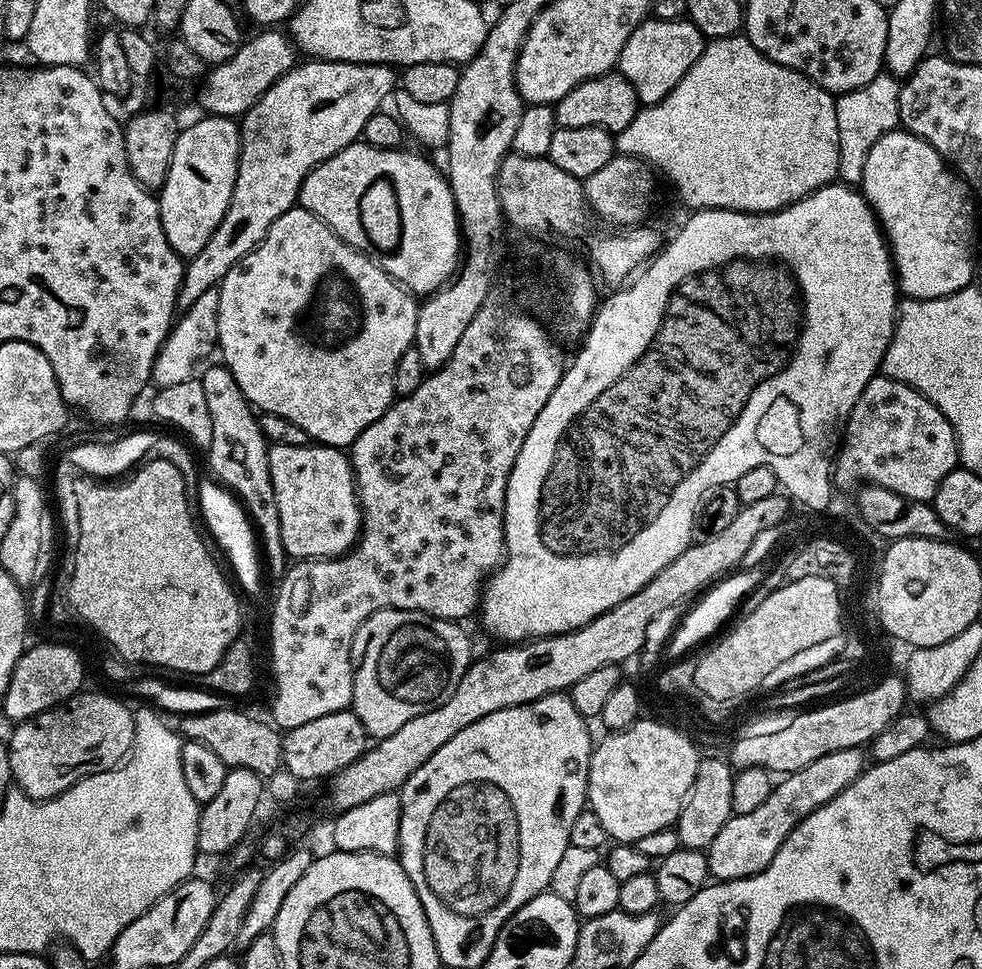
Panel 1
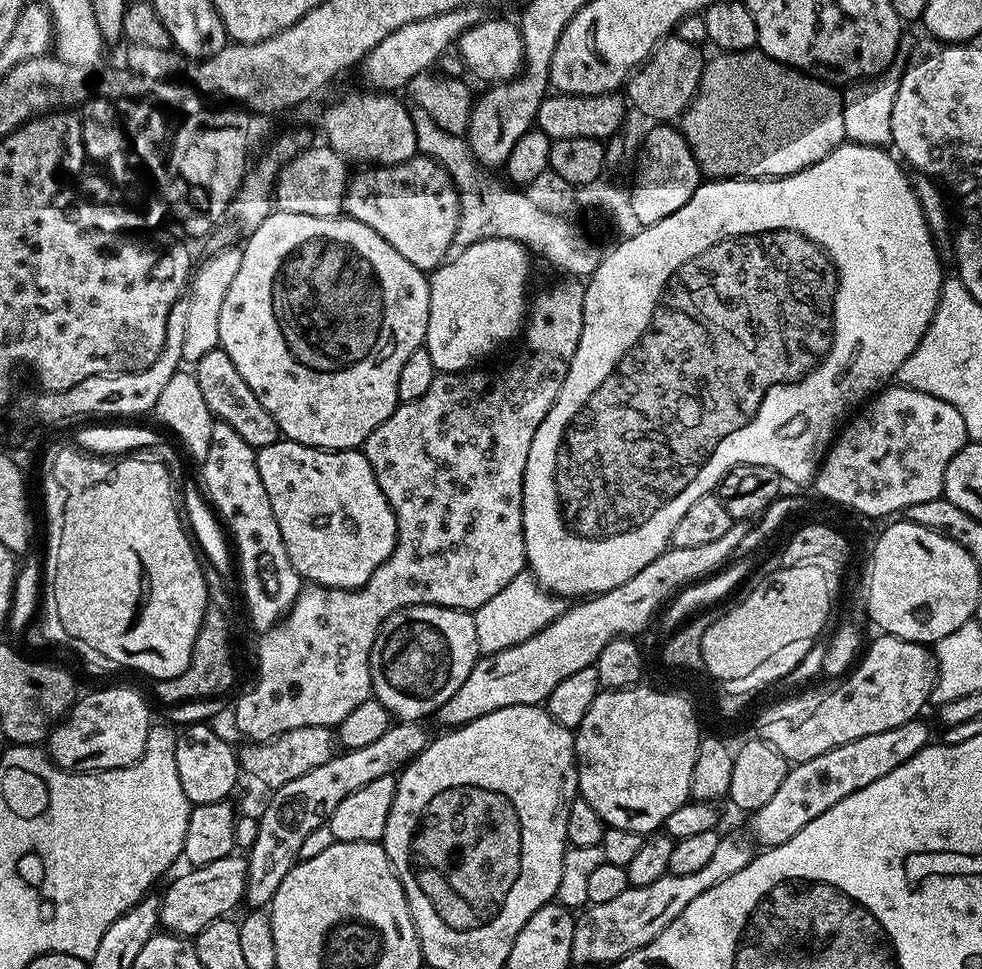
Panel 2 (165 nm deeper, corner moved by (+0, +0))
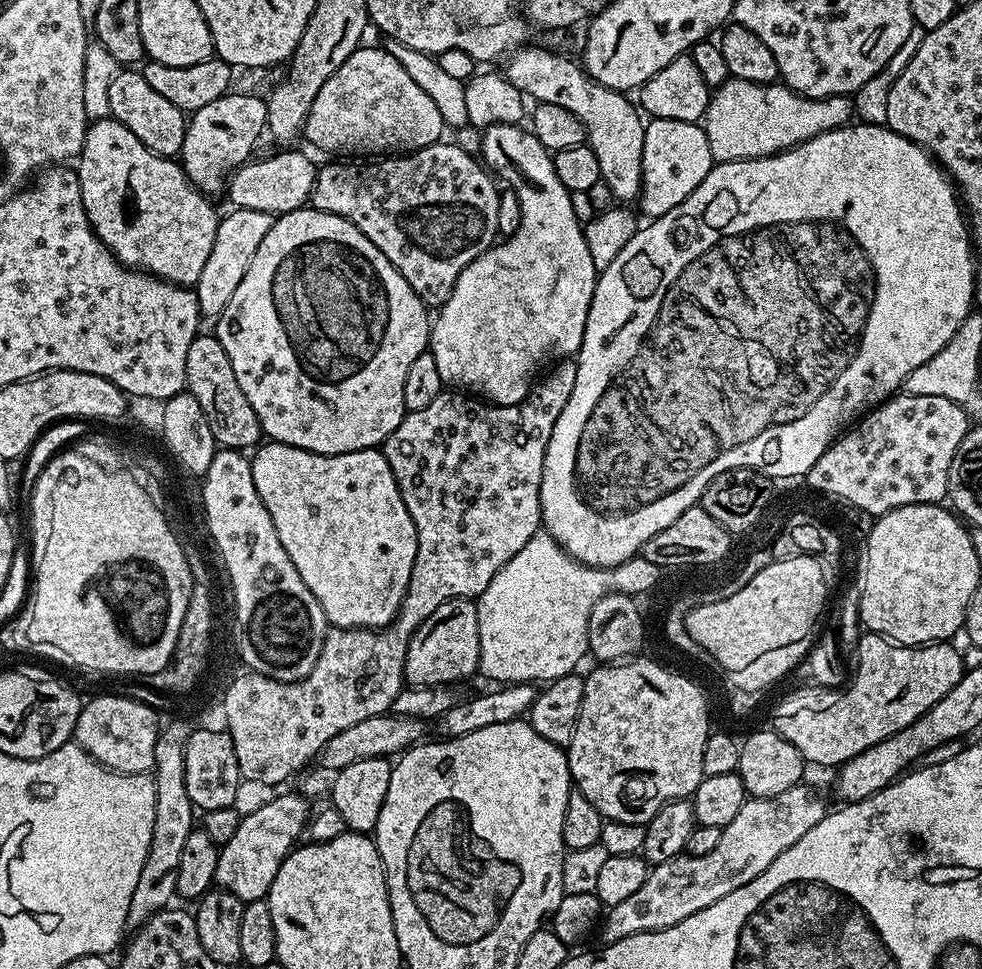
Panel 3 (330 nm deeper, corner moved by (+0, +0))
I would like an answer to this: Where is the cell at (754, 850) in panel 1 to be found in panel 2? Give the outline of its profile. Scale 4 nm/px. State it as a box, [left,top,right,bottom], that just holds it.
[750,718,930,846]

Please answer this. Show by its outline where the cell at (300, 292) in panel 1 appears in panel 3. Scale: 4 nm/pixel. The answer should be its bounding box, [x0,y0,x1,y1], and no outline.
[214,206,430,456]

